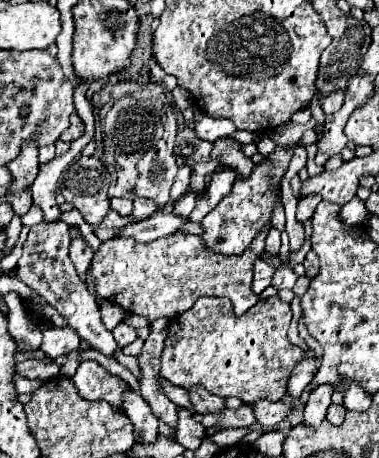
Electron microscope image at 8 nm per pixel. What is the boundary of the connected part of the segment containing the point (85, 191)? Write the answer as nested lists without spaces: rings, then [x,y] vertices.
[[[79,156],[59,180],[61,196],[73,204],[91,226],[99,226],[109,212],[107,188],[109,172],[95,156]]]

